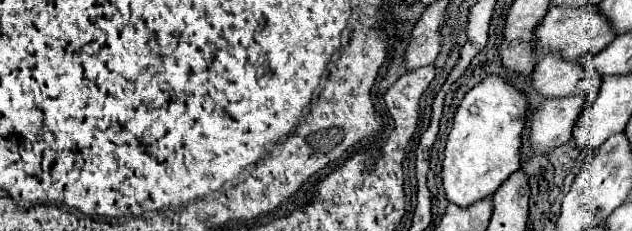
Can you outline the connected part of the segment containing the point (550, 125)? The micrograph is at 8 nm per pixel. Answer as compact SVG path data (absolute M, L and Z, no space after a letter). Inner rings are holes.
M579 94L579 98L549 98L545 100L533 114L531 114L531 140L535 152L547 152L549 148L567 144L571 140L571 130L575 128L575 122L579 122L579 114L583 114L583 106L587 106L585 94Z

